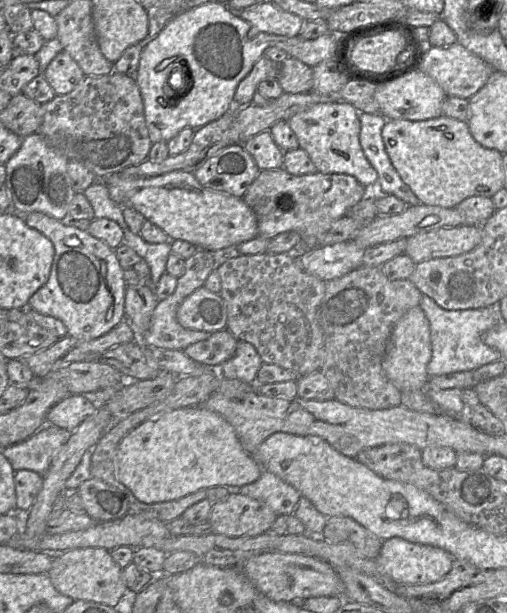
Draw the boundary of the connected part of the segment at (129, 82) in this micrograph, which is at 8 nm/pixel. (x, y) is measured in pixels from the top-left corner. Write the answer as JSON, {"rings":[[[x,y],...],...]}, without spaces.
{"rings":[[[111,72],[106,75],[84,75],[76,88],[65,95],[56,95],[43,106],[42,122],[37,132],[54,150],[69,161],[77,161],[94,173],[97,179],[120,173],[129,166],[148,158],[151,148],[148,128],[144,117],[143,100],[134,75]]]}

